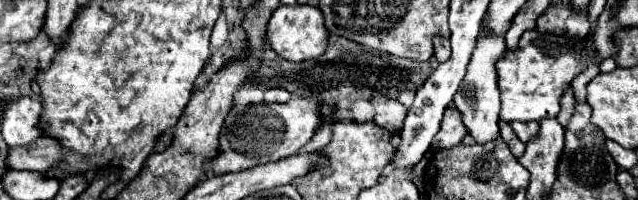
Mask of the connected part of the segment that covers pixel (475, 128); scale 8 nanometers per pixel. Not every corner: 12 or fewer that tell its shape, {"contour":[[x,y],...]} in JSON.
{"contour":[[500,34],[478,36],[454,96],[478,144],[498,136]]}

